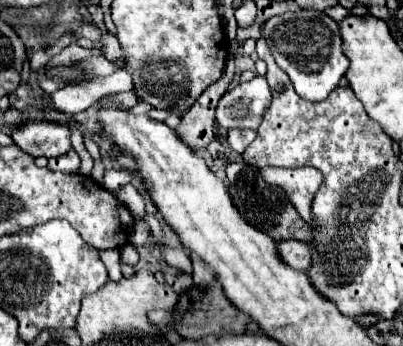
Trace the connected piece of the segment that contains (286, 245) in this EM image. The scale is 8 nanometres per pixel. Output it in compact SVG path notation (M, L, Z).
M294 240L279 241L277 254L279 258L297 270L307 270L311 266L311 245Z

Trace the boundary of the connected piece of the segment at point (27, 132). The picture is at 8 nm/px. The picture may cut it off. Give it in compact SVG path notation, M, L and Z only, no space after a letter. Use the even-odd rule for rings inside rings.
M25 120L11 132L11 138L31 156L55 158L71 150L69 128L51 120Z

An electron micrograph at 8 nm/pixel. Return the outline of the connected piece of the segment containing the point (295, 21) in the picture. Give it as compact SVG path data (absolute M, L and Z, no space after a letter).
M301 10L277 14L265 22L261 34L277 66L289 76L295 92L309 102L325 100L337 88L339 80L349 68L349 60L341 50L339 26L323 12Z

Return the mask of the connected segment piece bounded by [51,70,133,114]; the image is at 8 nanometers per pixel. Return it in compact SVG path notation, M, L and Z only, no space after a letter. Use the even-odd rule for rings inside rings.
M117 70L111 76L97 76L83 84L71 82L51 94L51 108L59 114L79 114L105 96L131 90L131 84L133 80L125 70Z

